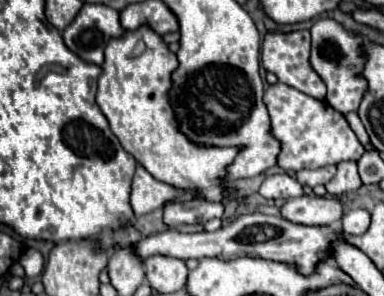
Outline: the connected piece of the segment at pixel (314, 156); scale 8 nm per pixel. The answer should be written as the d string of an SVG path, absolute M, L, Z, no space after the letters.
M282 82L268 86L268 90L264 92L264 102L272 120L272 134L282 142L278 166L286 172L322 168L330 164L340 164L344 160L356 162L364 154L364 146L348 126L346 118L328 102L306 96Z

